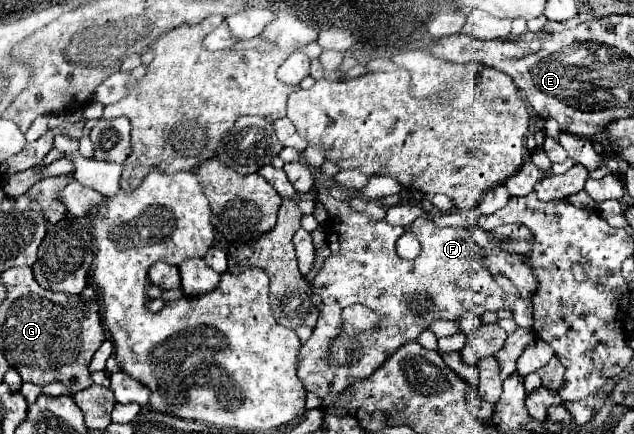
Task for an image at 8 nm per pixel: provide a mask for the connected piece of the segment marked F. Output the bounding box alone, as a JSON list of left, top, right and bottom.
[298,187,532,399]

